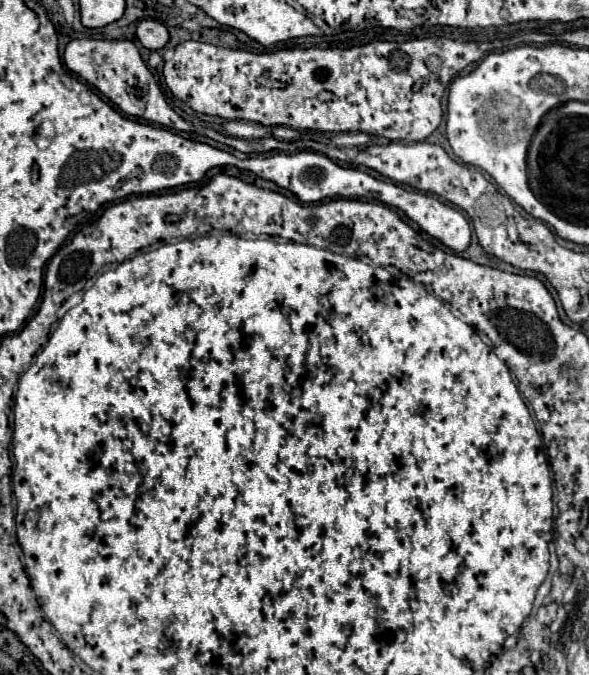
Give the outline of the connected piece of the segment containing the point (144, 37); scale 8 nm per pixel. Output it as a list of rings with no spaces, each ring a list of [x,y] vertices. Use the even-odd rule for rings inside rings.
[[[154,19],[140,21],[138,29],[136,29],[136,37],[150,51],[158,51],[170,41],[168,29],[160,21],[154,21]]]

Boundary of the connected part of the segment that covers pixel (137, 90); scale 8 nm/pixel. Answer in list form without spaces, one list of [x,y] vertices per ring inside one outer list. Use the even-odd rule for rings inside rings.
[[[82,38],[74,39],[66,45],[64,51],[66,67],[80,75],[84,81],[94,85],[104,97],[108,97],[114,105],[118,105],[126,115],[134,115],[146,121],[156,121],[164,127],[176,129],[176,131],[192,131],[192,125],[186,123],[176,111],[170,109],[166,103],[156,79],[152,77],[150,69],[140,57],[138,47],[128,41],[108,41],[108,39]],[[160,97],[160,99],[158,99]]]

